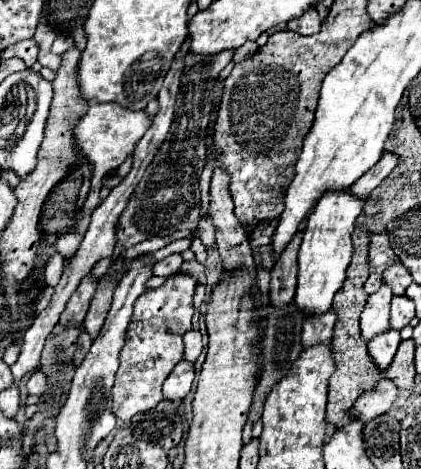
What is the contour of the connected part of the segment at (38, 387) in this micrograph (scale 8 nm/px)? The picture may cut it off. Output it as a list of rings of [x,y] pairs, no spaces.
[[[42,371],[32,373],[26,383],[26,389],[28,389],[28,395],[42,395],[46,391],[46,375]]]

